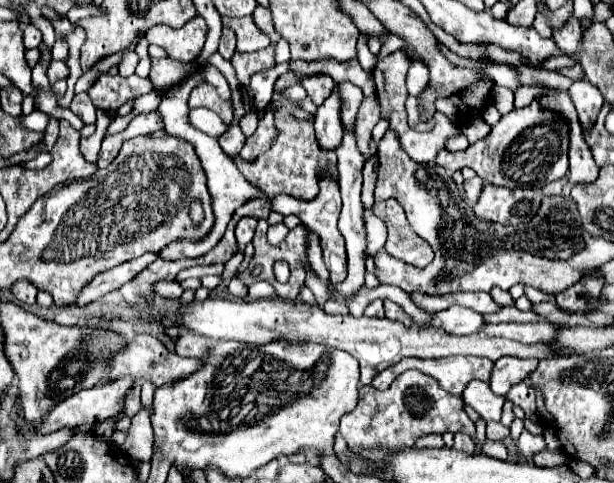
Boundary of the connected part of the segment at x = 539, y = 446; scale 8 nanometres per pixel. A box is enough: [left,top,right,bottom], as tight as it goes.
[503,429,547,462]

